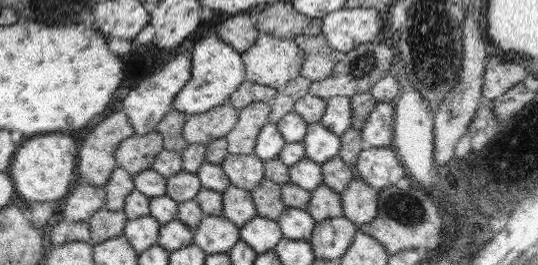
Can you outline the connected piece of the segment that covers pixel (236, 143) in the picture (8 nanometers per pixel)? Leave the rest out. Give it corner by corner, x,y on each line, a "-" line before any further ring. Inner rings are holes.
251,102
240,110
238,121
229,134
224,137
228,142
227,150
234,155
254,154
254,148
262,126
269,122
270,102

